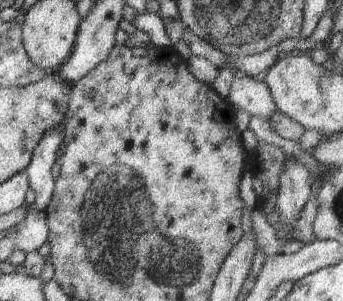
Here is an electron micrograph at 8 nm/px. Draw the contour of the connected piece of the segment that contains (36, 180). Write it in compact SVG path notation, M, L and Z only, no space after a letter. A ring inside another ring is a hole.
M64 125L46 131L33 150L31 161L26 167L28 182L36 193L34 209L45 212L54 192L53 165L59 159L57 150L64 136Z

